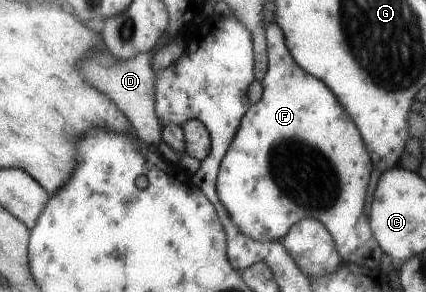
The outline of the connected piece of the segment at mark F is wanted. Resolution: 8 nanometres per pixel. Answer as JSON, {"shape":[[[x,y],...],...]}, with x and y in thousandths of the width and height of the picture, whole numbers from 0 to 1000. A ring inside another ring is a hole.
{"shape":[[[643,68],[631,79],[629,113],[629,243],[613,277],[617,318],[613,339],[585,373],[566,455],[554,455],[556,483],[528,538],[528,565],[516,565],[509,606],[509,668],[538,719],[547,764],[570,805],[594,825],[662,825],[678,784],[707,750],[735,747],[751,757],[779,801],[782,825],[805,894],[862,911],[871,925],[892,925],[894,856],[880,873],[880,825],[857,736],[857,682],[866,647],[866,599],[876,586],[876,541],[857,510],[854,473],[836,414],[810,380],[789,322],[746,264],[697,223],[676,164],[667,103]]]}

